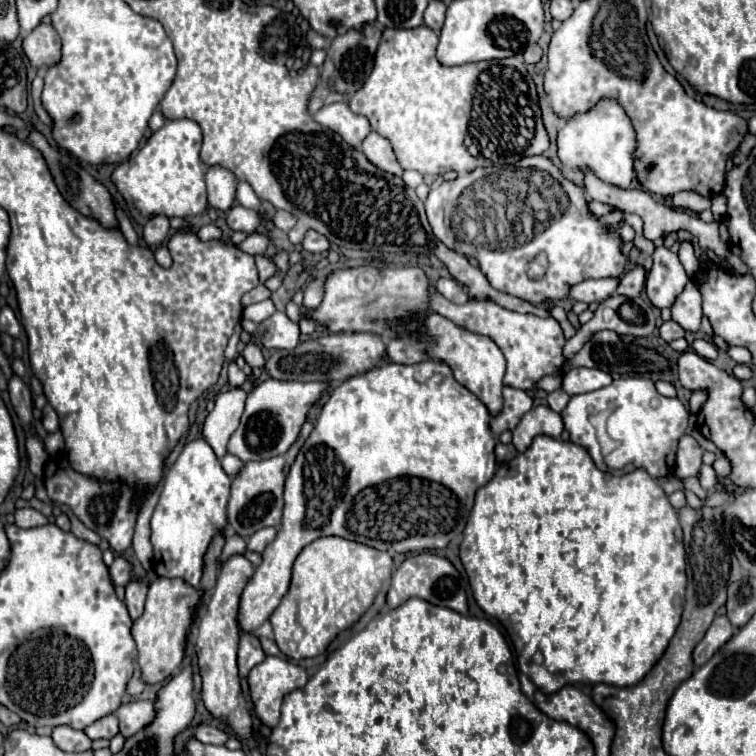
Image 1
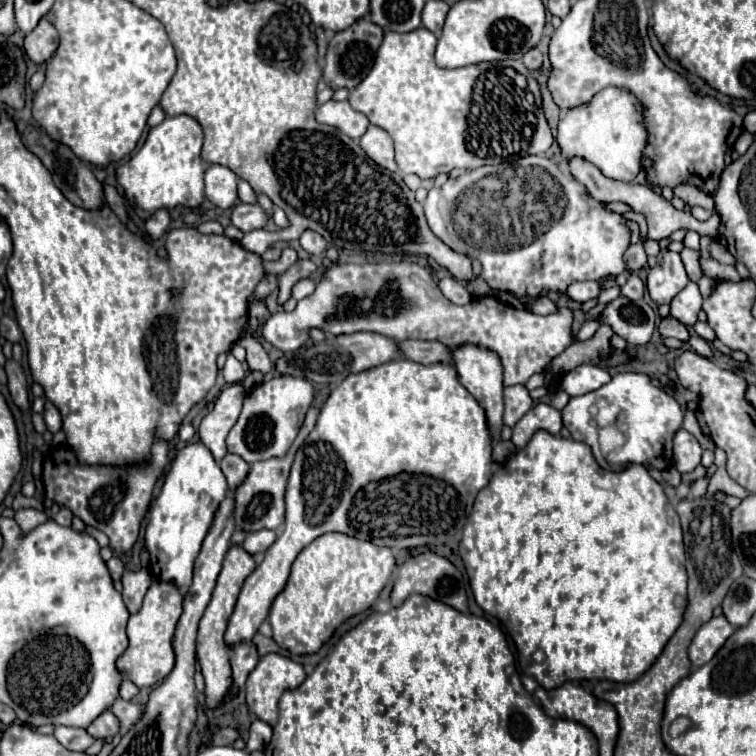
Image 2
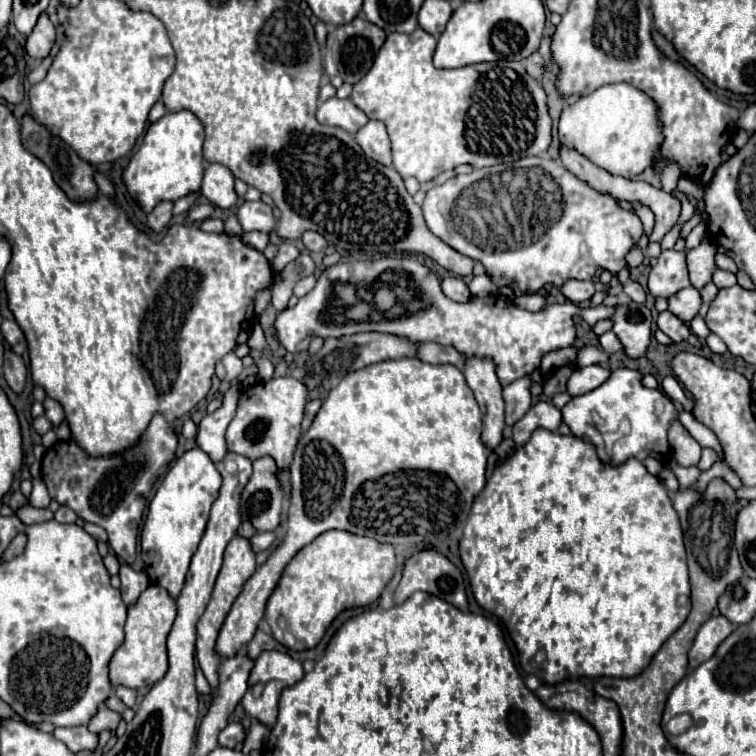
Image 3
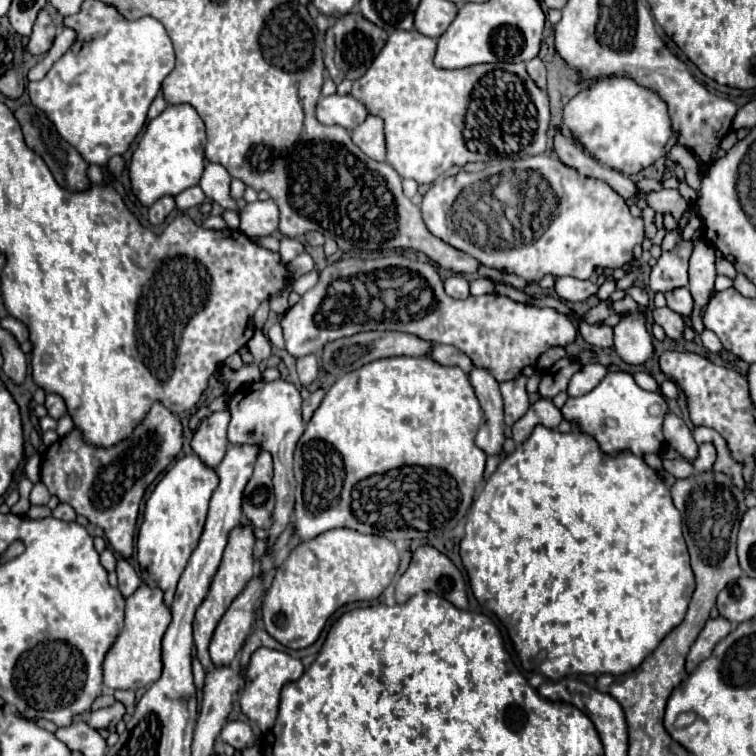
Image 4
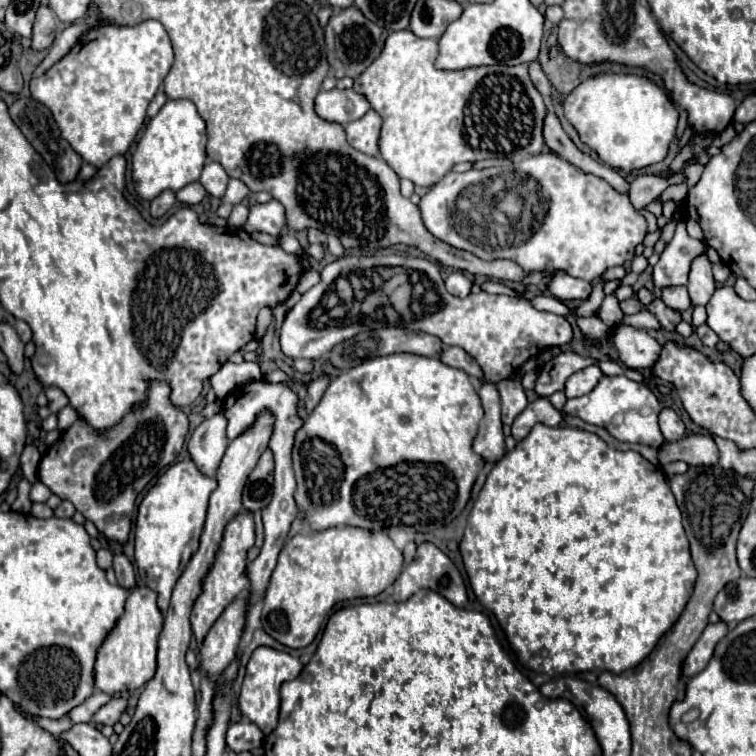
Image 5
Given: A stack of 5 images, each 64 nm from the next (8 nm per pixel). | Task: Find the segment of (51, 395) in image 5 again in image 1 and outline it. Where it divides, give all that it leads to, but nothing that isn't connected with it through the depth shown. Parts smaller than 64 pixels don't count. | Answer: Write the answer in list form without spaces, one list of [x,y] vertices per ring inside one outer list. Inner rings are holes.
[[[46,404],[42,412],[44,412],[44,416],[42,416],[42,426],[44,426],[44,430],[46,430],[46,432],[56,432],[60,426],[58,426],[58,416],[56,416],[54,408],[52,408],[50,404]]]

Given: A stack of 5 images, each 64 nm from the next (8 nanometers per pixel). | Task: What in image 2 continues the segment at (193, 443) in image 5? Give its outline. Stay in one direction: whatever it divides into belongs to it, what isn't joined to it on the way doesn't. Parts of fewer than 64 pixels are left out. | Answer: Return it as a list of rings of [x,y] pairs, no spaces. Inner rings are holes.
[[[232,384],[222,390],[214,408],[208,412],[208,416],[202,418],[202,424],[198,428],[200,442],[210,448],[216,462],[220,462],[226,456],[226,436],[240,416],[242,400],[242,384]]]

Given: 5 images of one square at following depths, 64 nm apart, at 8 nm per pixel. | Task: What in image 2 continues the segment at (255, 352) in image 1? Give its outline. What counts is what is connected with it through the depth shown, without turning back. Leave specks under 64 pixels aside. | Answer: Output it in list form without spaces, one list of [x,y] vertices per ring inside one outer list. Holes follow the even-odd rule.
[[[244,332],[244,336],[236,342],[240,346],[246,348],[246,362],[250,366],[250,370],[260,370],[262,374],[270,372],[272,370],[272,362],[268,358],[268,354],[264,352],[264,348],[252,338],[252,332]]]

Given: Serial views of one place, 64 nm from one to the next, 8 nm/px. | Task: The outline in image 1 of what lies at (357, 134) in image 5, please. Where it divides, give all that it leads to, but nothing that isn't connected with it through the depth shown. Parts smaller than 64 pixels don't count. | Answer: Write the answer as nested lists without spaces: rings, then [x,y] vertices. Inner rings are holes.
[[[370,132],[362,144],[362,152],[366,154],[366,158],[380,170],[390,172],[394,176],[402,176],[402,168],[392,152],[392,146],[388,140],[384,140],[382,136],[378,136],[376,132]]]

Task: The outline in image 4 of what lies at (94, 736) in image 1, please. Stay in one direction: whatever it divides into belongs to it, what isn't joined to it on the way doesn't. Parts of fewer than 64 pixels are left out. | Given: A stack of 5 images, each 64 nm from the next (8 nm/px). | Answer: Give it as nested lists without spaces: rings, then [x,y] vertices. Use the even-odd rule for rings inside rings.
[[[116,702],[116,704],[110,706],[110,708],[100,708],[100,710],[96,710],[96,712],[90,712],[90,714],[86,716],[86,722],[88,722],[88,726],[94,728],[94,730],[114,728],[114,726],[122,720],[124,712],[126,712],[124,706],[122,706],[120,702]]]

